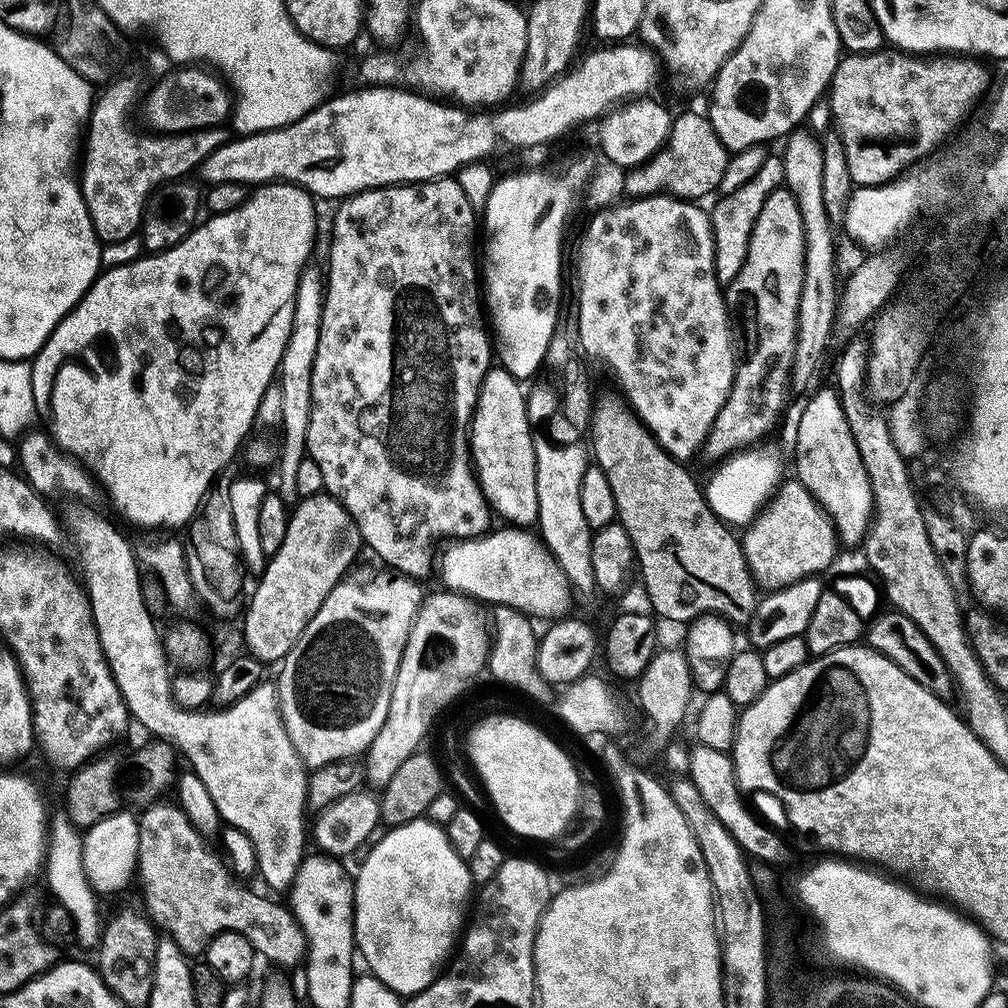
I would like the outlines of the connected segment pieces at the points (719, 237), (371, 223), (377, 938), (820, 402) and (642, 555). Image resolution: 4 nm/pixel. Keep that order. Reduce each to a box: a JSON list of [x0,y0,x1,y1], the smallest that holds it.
[[711,154,786,278],[307,178,494,582],[355,818,474,998],[794,390,876,545],[590,400,762,626]]

